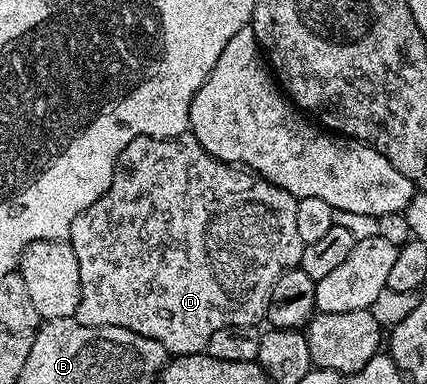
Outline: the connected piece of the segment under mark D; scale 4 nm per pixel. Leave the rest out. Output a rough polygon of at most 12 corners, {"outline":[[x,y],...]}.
{"outline":[[192,134],[71,222],[83,326],[260,325],[298,197]]}

